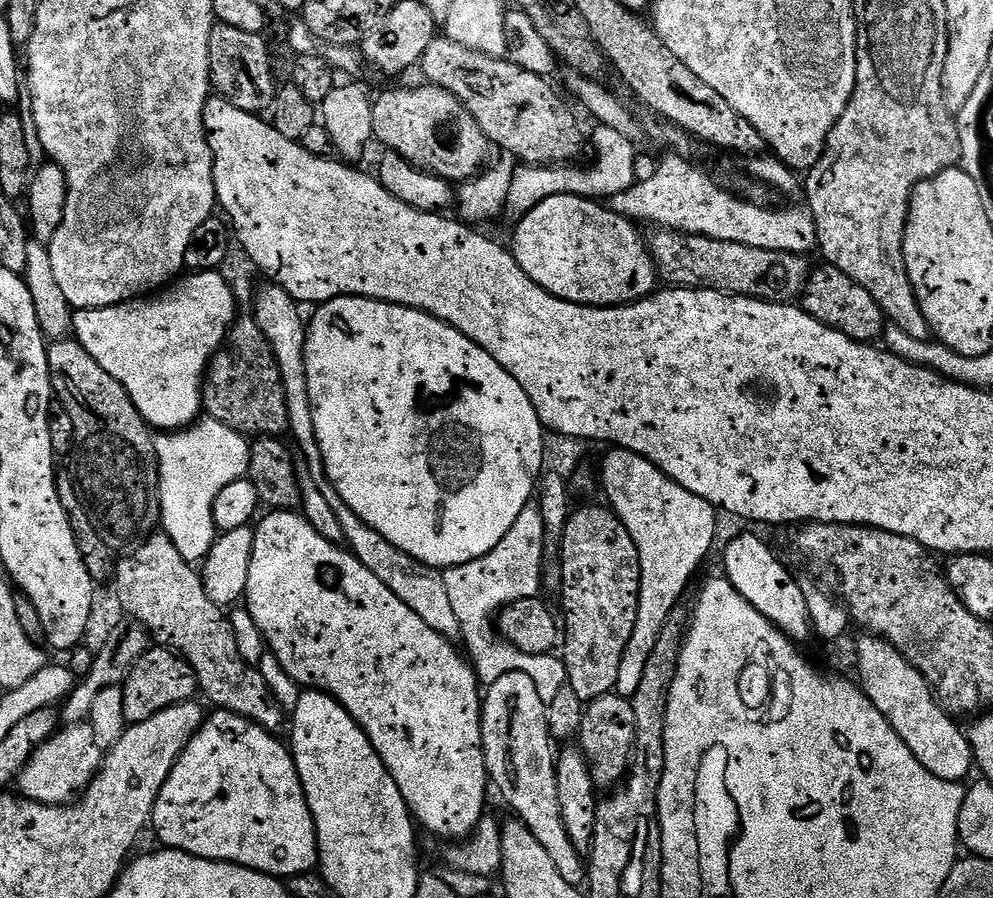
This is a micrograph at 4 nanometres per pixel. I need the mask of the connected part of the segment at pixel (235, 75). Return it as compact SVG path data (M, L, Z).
M219 22L212 25L210 34L210 74L212 87L225 100L253 114L264 114L276 102L278 83L276 72L272 69L272 52L268 49L265 37L261 33L246 34L246 30L237 30Z

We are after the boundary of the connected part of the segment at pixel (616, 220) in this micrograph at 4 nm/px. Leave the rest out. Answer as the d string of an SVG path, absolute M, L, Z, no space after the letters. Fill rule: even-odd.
M577 196L546 198L534 210L519 217L520 225L512 236L512 257L526 270L530 278L542 290L554 294L571 304L584 304L588 308L619 308L622 304L634 304L652 295L658 288L656 263L652 261L649 245L640 237L635 223L626 216L619 216L599 200L587 200Z

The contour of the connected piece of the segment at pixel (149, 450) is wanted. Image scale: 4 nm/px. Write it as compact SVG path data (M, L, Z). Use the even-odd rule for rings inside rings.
M75 338L53 340L48 344L48 369L52 379L52 391L59 407L70 414L74 422L76 447L76 468L74 479L82 497L82 503L88 509L88 517L100 532L100 537L113 549L131 549L145 541L161 527L160 522L160 463L156 457L156 441L153 429L142 418L134 406L130 394L86 350Z

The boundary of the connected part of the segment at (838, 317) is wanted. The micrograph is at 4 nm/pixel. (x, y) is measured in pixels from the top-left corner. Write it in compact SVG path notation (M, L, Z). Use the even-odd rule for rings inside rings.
M825 263L824 268L813 267L802 293L802 307L814 319L846 334L852 340L876 342L881 339L886 327L886 317L878 302L854 278L842 274L833 264Z

